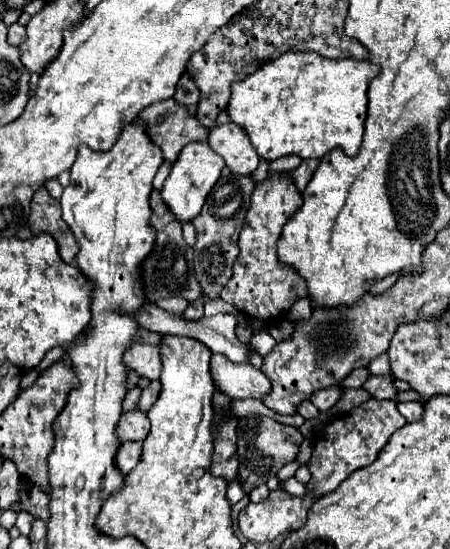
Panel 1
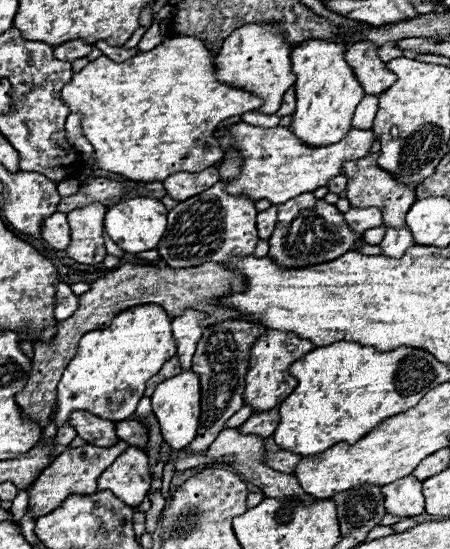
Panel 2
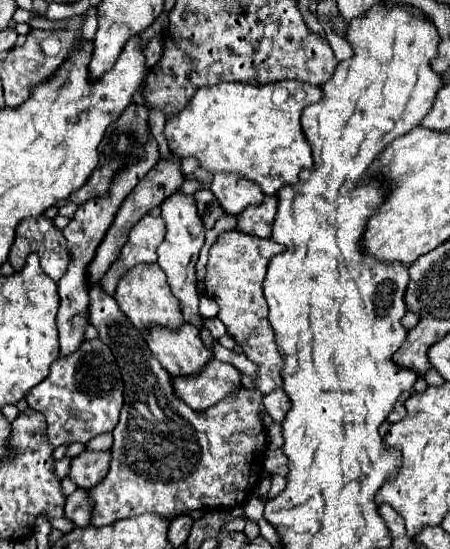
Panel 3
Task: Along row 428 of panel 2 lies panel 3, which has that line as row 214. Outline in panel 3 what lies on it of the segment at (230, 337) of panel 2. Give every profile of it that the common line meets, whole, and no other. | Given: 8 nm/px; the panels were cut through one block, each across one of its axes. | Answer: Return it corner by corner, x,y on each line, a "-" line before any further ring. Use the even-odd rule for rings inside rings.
200,188
194,192
194,202
198,208
198,216
202,218
206,228
212,228
214,222
222,216
220,204
216,202
216,198
212,198
212,192
208,188

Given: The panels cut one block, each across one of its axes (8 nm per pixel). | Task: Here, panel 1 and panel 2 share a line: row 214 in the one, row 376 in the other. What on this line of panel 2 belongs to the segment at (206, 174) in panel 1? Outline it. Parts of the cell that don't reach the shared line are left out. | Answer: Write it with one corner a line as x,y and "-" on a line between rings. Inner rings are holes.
188,370
188,372
182,372
178,376
172,376
164,382
160,382
152,396
152,408
160,422
164,440
174,450
188,446
192,442
192,438
196,438
198,424
200,424
200,382
198,382
198,376

